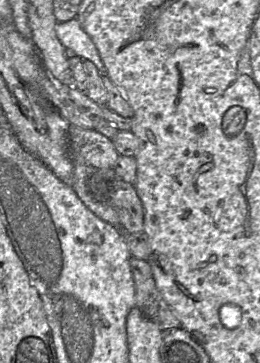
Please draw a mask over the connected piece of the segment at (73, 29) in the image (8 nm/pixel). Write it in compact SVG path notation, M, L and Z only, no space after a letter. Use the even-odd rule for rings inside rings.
M76 18L66 22L56 21L55 32L69 54L90 60L101 74L106 74L105 65L95 44Z

